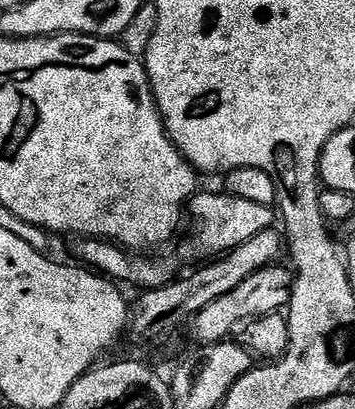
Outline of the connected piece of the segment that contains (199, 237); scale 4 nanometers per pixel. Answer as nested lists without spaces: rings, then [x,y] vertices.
[[[203,192],[191,197],[189,216],[195,219],[195,252],[203,258],[218,258],[233,251],[237,246],[249,242],[256,234],[276,227],[277,212],[272,206],[260,206],[230,194],[218,196],[215,192]]]

